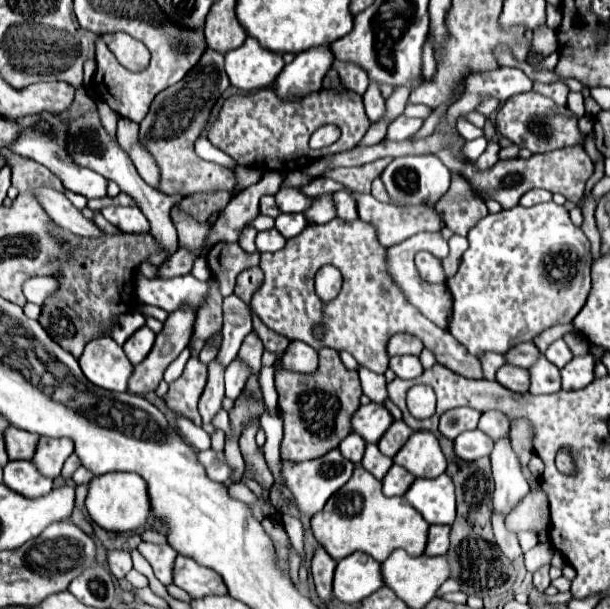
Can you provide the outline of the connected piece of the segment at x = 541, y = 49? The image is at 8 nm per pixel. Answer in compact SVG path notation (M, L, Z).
M541 25L541 27L535 27L533 29L533 47L537 53L541 55L547 55L547 53L553 53L557 51L557 39L555 39L555 31L547 25Z

